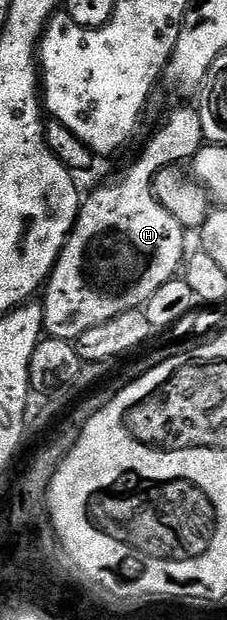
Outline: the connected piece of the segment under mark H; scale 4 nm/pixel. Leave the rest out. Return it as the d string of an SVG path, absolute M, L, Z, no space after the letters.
M197 108L174 109L166 117L166 122L154 133L154 138L142 149L138 162L123 177L102 185L90 198L81 202L74 229L66 239L62 254L54 264L50 280L44 286L46 298L40 301L42 307L42 327L47 337L77 342L84 331L124 315L124 311L142 309L164 287L164 283L179 276L187 256L187 230L161 205L154 193L154 177L161 169L177 166L180 161L189 162L202 150L206 141L202 117Z

